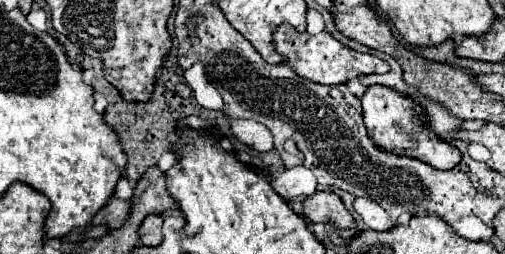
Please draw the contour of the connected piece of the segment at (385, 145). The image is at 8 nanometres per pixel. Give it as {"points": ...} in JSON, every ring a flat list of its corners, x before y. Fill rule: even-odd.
{"points":[[386,86,366,88,366,92,362,96,362,114,364,114,364,124,368,130,368,136,382,150,422,160,422,162,434,166,436,170,450,170,460,162,460,156,462,156,460,150,452,144,440,140,436,134,432,134,422,120,422,110,410,98,394,92,392,88,386,88]]}

